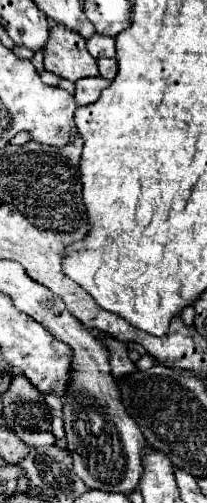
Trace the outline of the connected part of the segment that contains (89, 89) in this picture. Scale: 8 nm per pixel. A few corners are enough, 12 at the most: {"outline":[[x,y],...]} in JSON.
{"outline":[[101,76],[77,80],[77,108],[93,104],[107,86]]}

